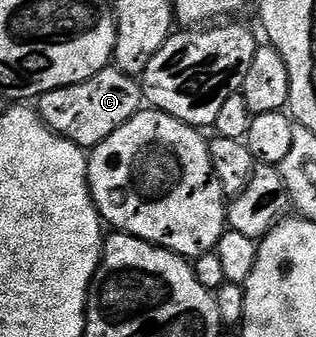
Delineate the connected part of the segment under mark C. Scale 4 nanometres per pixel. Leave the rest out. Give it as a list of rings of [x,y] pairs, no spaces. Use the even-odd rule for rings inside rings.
[[[110,67],[99,71],[83,83],[75,83],[42,93],[35,108],[41,115],[41,122],[51,132],[58,133],[86,151],[91,151],[96,145],[103,143],[107,135],[123,127],[127,119],[141,112],[143,94],[138,78],[130,77],[116,67]]]

